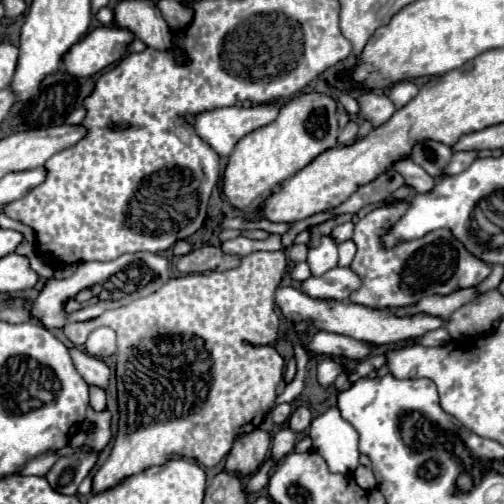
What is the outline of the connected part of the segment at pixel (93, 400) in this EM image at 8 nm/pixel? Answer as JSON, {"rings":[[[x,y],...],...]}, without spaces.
{"rings":[[[90,386],[90,406],[100,410],[100,408],[106,408],[106,394],[102,388],[98,386]]]}

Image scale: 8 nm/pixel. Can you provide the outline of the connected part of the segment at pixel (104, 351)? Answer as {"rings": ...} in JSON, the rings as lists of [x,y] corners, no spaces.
{"rings":[[[96,328],[86,340],[86,352],[96,358],[106,358],[116,352],[116,334],[112,328]]]}

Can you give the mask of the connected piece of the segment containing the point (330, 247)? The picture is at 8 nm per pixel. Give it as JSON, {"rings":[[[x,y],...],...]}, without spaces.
{"rings":[[[330,234],[320,236],[318,246],[308,248],[308,258],[306,264],[310,266],[310,272],[314,276],[322,276],[328,270],[332,270],[338,264],[338,250],[336,250],[336,240]]]}

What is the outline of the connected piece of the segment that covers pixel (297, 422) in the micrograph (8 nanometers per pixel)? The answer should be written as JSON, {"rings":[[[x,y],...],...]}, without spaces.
{"rings":[[[300,406],[300,408],[298,408],[296,412],[292,412],[292,416],[290,416],[290,430],[296,432],[296,434],[302,434],[302,432],[310,426],[310,422],[312,422],[310,410],[304,408],[304,406]]]}

